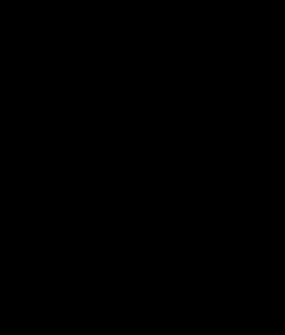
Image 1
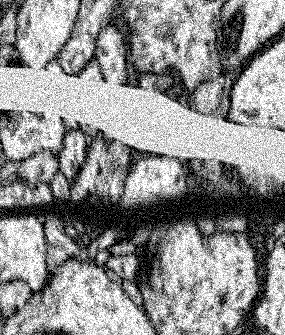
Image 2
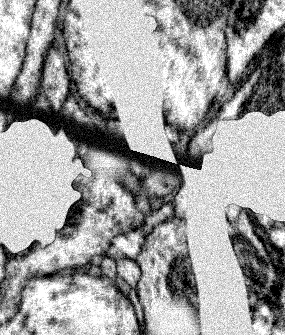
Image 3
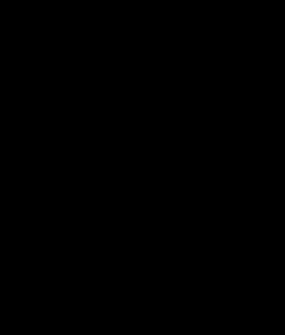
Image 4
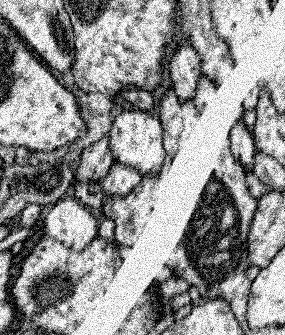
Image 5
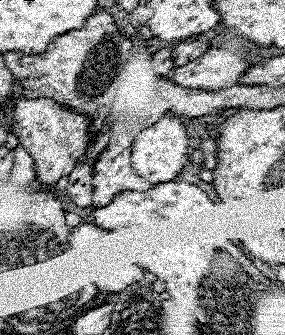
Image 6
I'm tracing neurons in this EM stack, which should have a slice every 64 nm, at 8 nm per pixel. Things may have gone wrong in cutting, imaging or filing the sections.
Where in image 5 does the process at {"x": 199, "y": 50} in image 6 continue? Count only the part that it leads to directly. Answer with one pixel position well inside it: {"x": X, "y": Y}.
{"x": 242, "y": 145}

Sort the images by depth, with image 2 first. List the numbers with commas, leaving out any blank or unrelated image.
2, 5, 3, 6

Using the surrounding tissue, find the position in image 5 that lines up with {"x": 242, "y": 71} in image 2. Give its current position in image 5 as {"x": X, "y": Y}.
{"x": 56, "y": 85}

